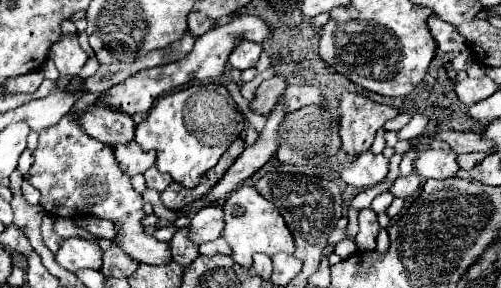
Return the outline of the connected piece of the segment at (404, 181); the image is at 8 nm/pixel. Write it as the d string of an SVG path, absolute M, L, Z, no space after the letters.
M411 172L409 176L399 176L391 186L391 194L397 198L407 198L419 190L419 184L421 184L421 178L415 172Z

